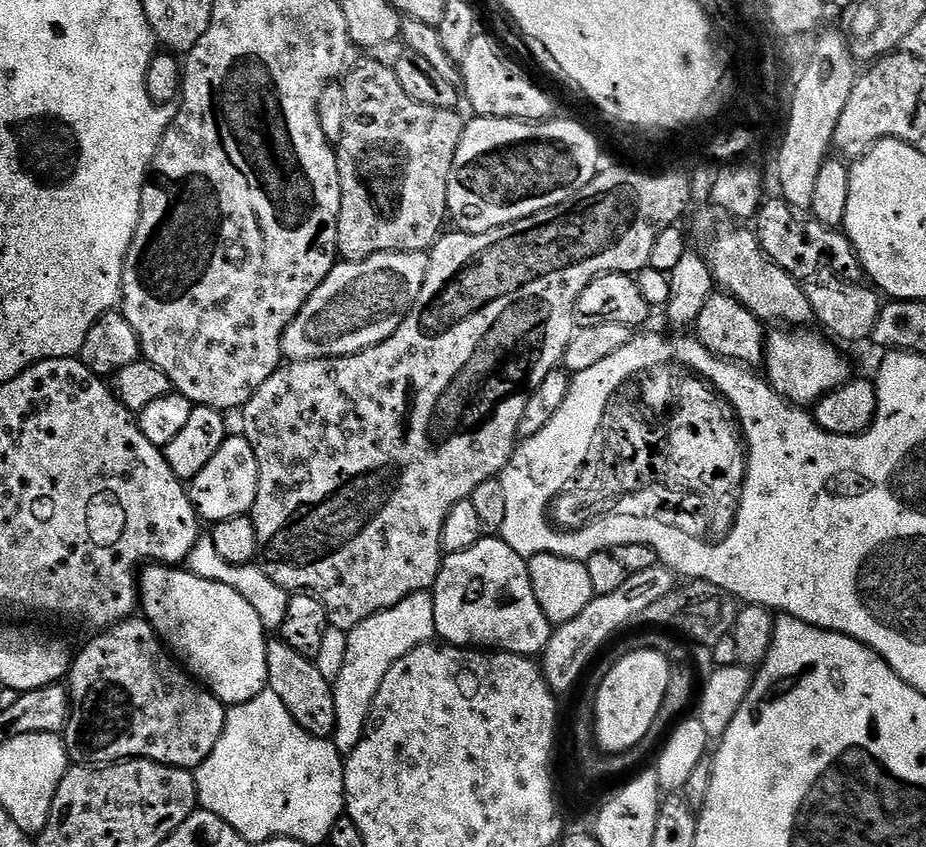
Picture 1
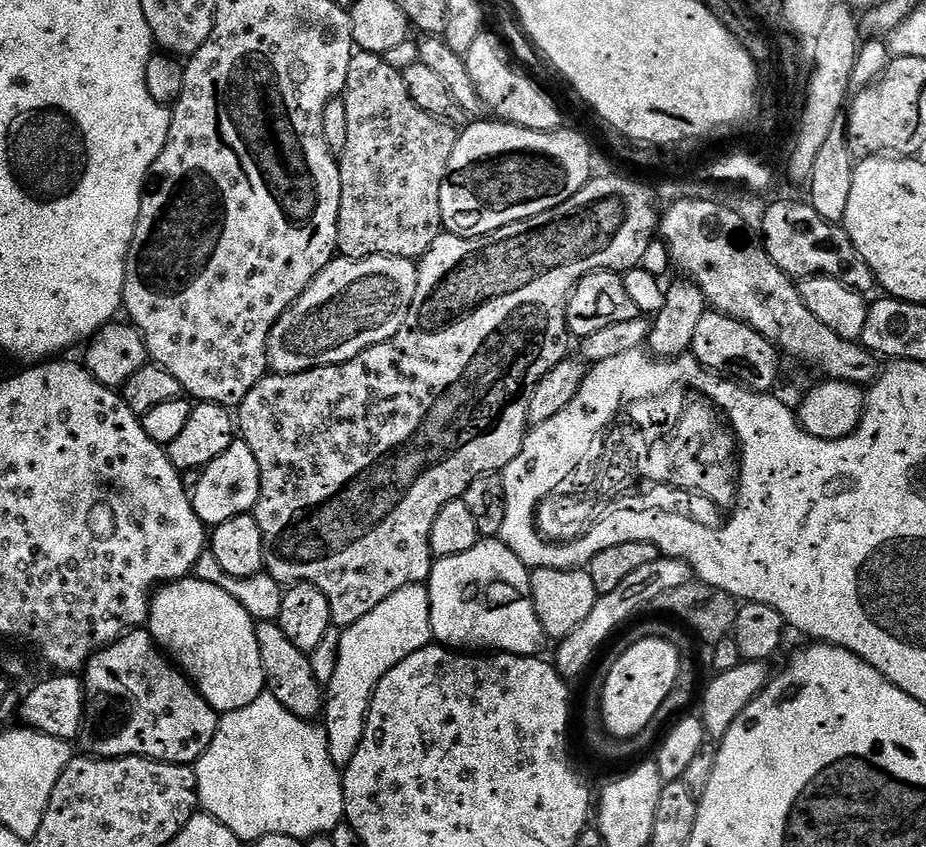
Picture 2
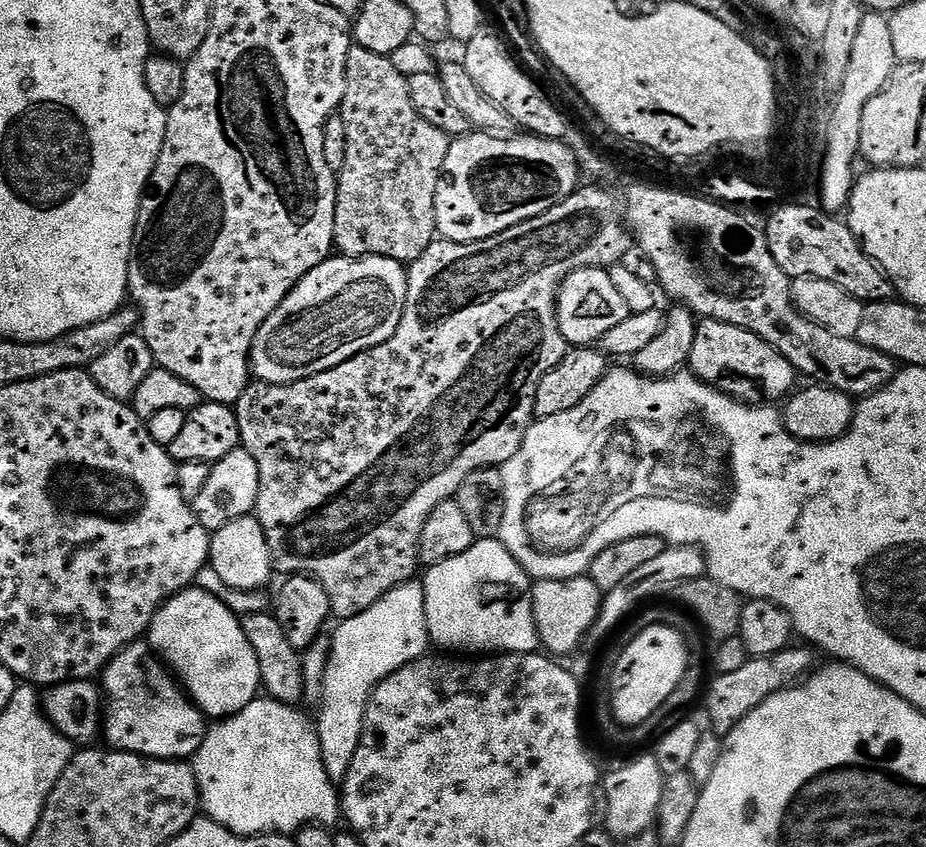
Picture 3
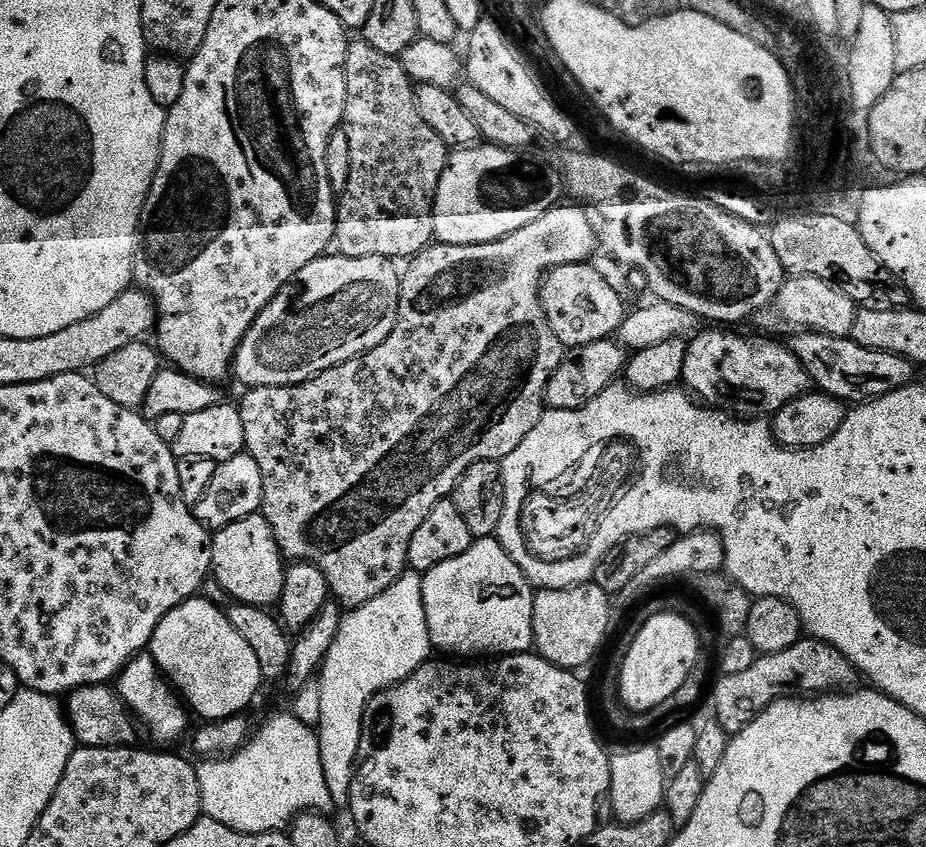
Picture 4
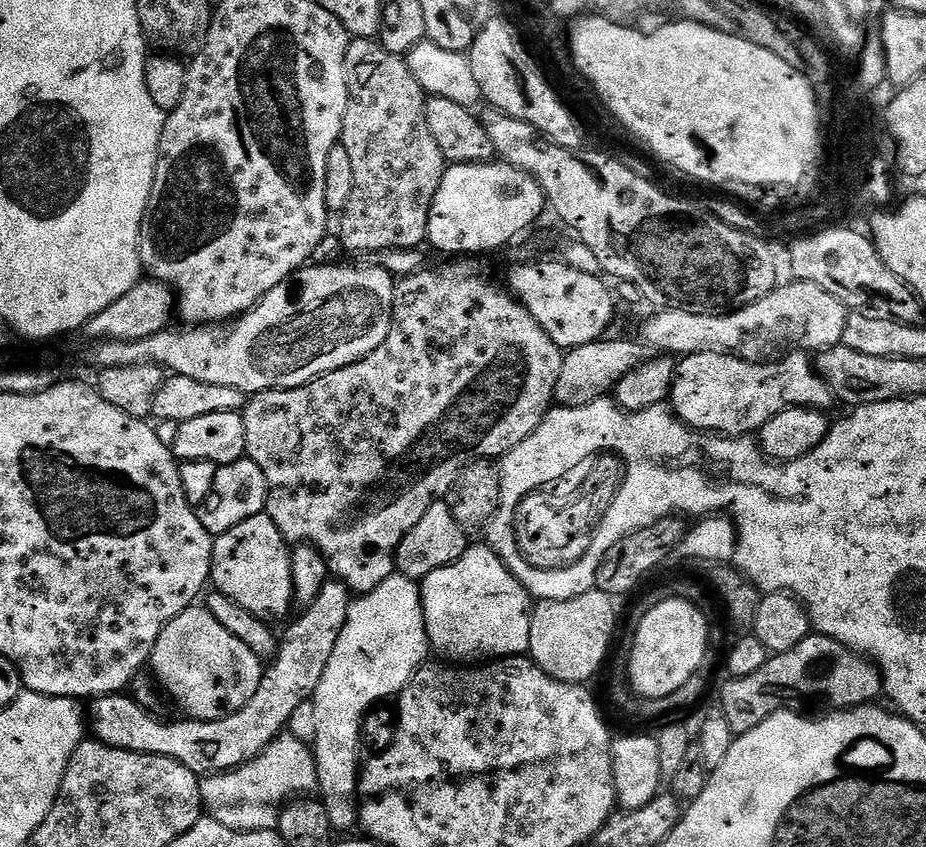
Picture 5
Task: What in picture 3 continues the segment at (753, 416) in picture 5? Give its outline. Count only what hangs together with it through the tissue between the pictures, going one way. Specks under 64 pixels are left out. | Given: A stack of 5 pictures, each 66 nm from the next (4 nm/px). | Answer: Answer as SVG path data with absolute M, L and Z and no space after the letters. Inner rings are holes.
M701 319L686 364L697 378L742 404L768 406L776 402L772 400L783 401L791 396L797 387L798 373L789 360L758 334L742 326L730 326L730 322Z

